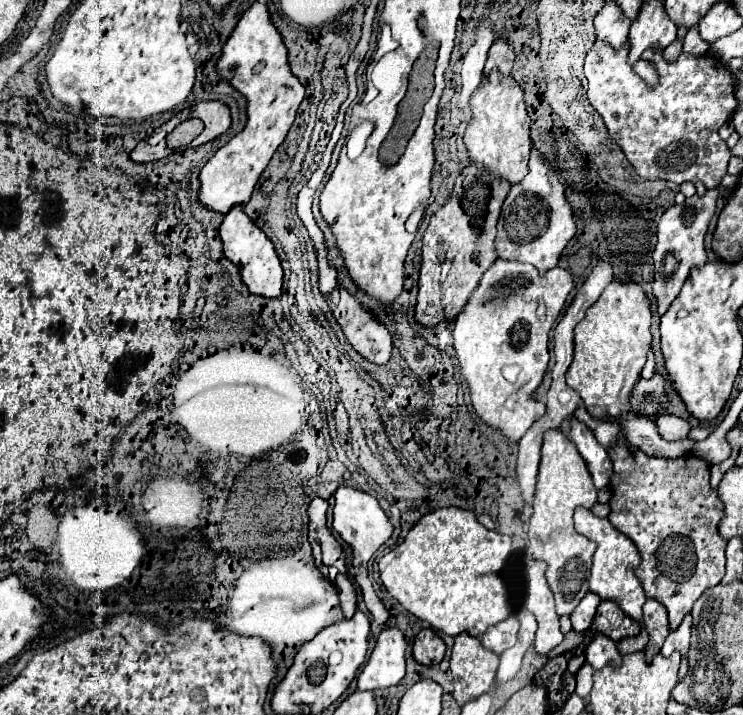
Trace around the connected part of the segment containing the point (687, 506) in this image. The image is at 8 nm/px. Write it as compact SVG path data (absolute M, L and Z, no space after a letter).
M619 436L615 450L609 450L615 466L609 484L613 488L609 520L639 548L643 562L637 576L643 580L645 594L667 608L669 626L677 628L693 602L725 574L727 542L717 532L723 504L709 484L711 466L703 458L691 452L679 458L655 458L627 448L635 446Z

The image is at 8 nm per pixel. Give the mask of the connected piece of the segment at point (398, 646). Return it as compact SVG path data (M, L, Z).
M385 628L359 674L357 690L373 692L401 682L405 676L405 648L407 642L397 628Z

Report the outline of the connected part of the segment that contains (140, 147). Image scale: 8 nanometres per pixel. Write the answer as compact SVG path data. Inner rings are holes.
M143 140L143 142L139 142L139 144L135 146L135 150L131 152L131 160L135 160L135 162L153 162L153 160L165 158L169 152L171 152L171 150L167 148L165 142L159 142L157 146L151 146L147 140Z

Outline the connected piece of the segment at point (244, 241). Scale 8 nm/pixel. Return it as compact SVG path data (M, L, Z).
M233 206L227 212L225 222L219 228L219 236L223 240L225 256L241 268L243 282L249 286L249 290L253 294L259 294L259 296L265 296L265 298L275 298L275 296L281 294L283 268L281 268L279 256L275 252L275 246L267 238L267 234L243 212L243 206Z

